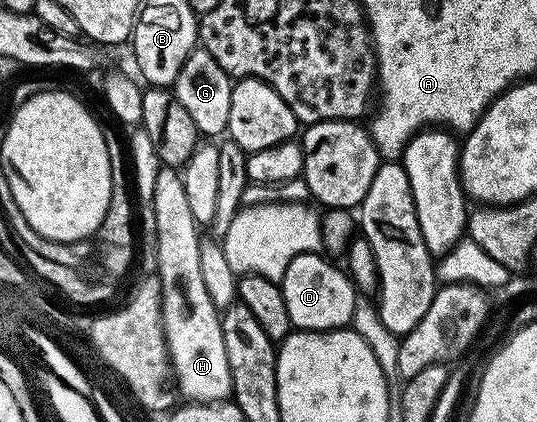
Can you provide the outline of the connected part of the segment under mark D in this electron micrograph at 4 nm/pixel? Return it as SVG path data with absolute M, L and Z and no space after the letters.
M320 251L304 252L295 258L291 258L291 266L280 280L283 302L287 302L287 314L289 323L294 329L302 332L331 332L335 328L347 328L352 325L353 316L357 312L359 293L346 269L336 268L329 260L321 257Z

